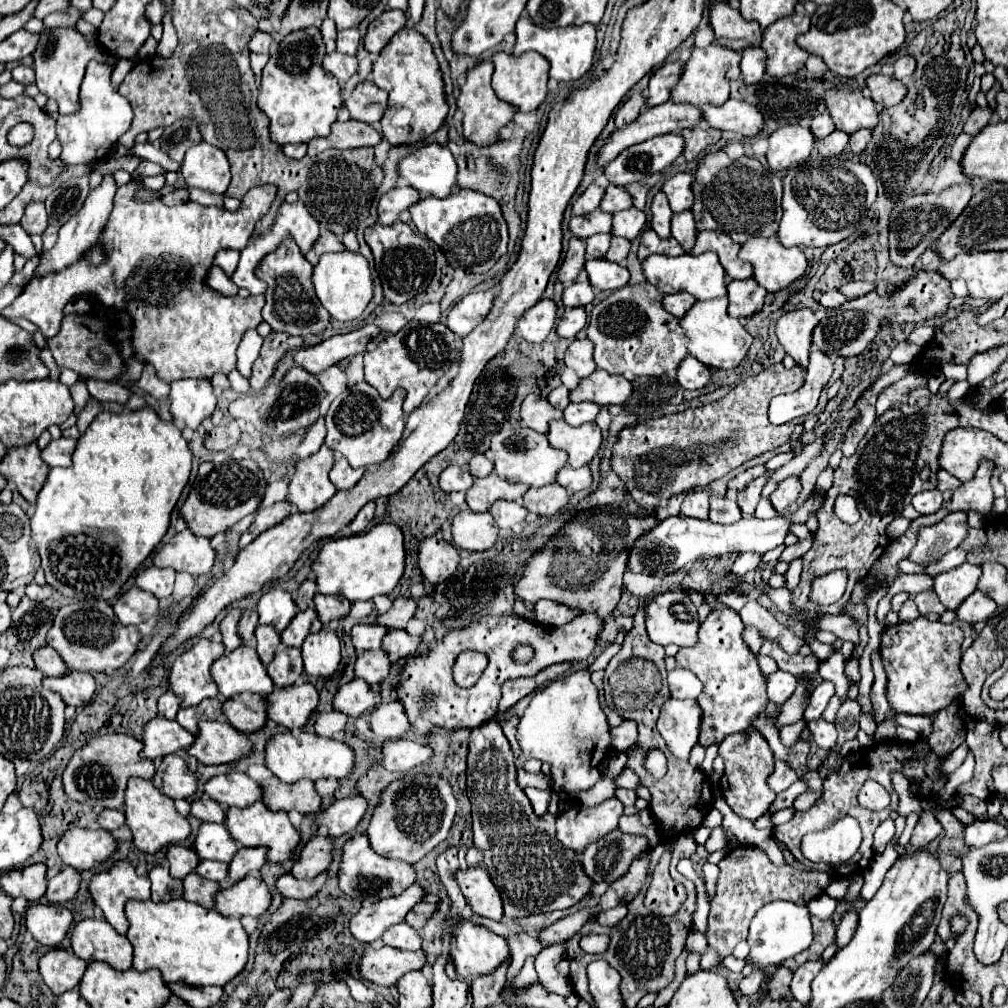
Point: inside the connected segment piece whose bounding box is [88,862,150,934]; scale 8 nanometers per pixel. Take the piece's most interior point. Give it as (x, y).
(110, 889)

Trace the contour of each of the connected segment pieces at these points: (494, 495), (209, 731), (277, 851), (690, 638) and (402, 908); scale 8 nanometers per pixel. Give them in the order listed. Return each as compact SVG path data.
M492 472L488 478L474 478L472 488L466 492L466 504L472 512L488 512L488 506L492 506L494 500L520 500L526 490L528 486L522 482L512 484Z
M204 720L198 726L194 744L184 748L186 754L194 756L202 764L226 764L242 756L248 756L252 750L246 734L238 732L224 720Z
M254 802L246 808L234 808L234 806L228 808L224 824L226 824L230 836L238 844L242 844L242 846L266 846L268 848L266 856L270 862L282 862L282 860L292 858L292 848L296 848L296 844L300 840L298 830L294 830L286 812L282 812L282 810L272 812L262 802Z
M666 590L654 594L644 606L646 632L652 642L666 646L694 646L696 630L700 626L696 606L682 590Z
M412 884L400 896L386 898L366 908L360 908L360 912L350 918L348 930L356 940L370 944L378 940L388 926L404 922L408 910L412 910L414 904L422 902L422 898L424 898L424 890L418 884Z

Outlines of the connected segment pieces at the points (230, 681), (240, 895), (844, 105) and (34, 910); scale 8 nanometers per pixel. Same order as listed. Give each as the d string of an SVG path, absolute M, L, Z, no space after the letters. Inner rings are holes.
M238 646L236 650L224 654L212 664L210 672L224 698L232 698L232 694L240 692L266 696L274 690L266 666L260 662L256 650L250 646Z
M252 874L234 882L226 890L218 890L214 900L214 908L230 918L240 916L258 918L268 910L268 904L270 904L268 886L264 884L264 880Z
M828 88L824 94L824 106L836 128L846 134L854 134L860 128L872 130L878 124L876 104L862 96L860 90Z
M30 904L26 910L26 930L36 942L54 948L72 924L72 912L60 904Z

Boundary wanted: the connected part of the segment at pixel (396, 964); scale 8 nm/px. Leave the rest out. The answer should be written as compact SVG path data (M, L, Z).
M366 946L360 962L358 962L358 974L362 980L368 980L378 986L394 986L396 978L400 974L406 974L408 970L422 970L426 964L426 954L422 950L406 952L396 948L372 948Z

